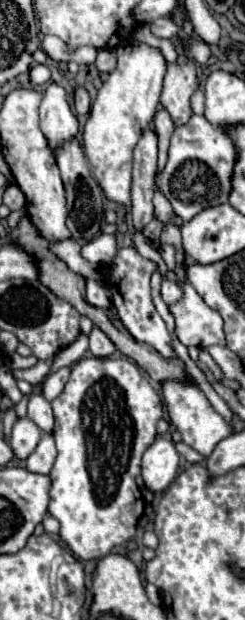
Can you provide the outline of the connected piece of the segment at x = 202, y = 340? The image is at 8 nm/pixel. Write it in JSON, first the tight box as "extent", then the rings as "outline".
{"extent":[170,283,226,347],"outline":[[[180,283],[184,287],[184,297],[170,305],[170,311],[176,319],[176,335],[184,345],[208,347],[208,345],[226,345],[224,321],[204,303],[204,299],[190,287],[190,283]]]}

